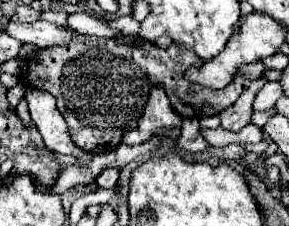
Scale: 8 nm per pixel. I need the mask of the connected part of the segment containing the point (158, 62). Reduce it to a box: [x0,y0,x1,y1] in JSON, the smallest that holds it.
[20,35,264,155]

